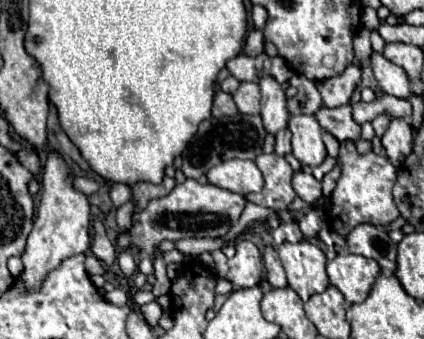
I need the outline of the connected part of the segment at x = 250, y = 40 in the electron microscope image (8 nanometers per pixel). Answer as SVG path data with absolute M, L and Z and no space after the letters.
M252 28L248 32L248 38L246 38L246 46L244 46L244 54L246 56L258 56L264 52L264 38L262 38L262 30L256 30Z

